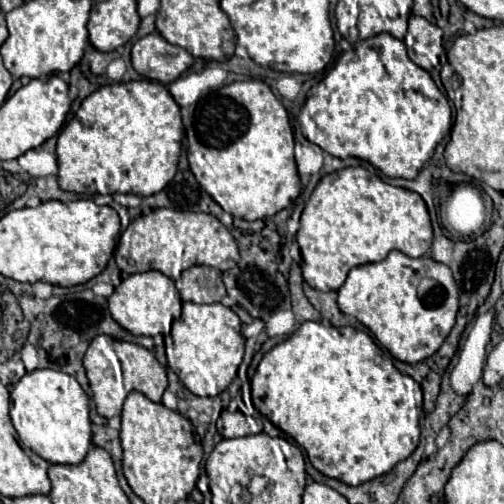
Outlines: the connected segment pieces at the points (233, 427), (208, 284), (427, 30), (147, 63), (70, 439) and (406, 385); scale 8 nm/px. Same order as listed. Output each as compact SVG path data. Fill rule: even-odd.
M224 410L218 418L218 432L224 438L240 438L260 433L262 423L251 416L244 416L242 412L228 412Z
M190 266L176 280L176 288L184 302L212 304L226 296L222 274L210 266Z
M411 15L404 44L408 48L410 60L420 68L430 70L439 65L439 55L442 52L442 30L436 24L430 24L420 16Z
M158 32L140 38L132 46L132 66L138 74L148 80L170 84L178 76L182 76L195 58L180 46L166 42Z
M58 370L28 372L10 392L10 418L20 442L50 464L80 464L92 442L88 396L70 374Z
M304 322L304 324L300 324L284 342L276 344L272 350L268 350L264 354L264 358L260 360L260 364L256 368L254 378L251 379L251 394L256 410L262 412L276 428L280 428L282 432L286 432L288 436L292 436L298 442L298 446L302 446L306 450L312 466L318 472L322 472L328 478L336 478L336 480L340 480L344 484L350 484L350 486L364 484L368 480L374 480L378 476L390 472L398 462L406 460L416 450L418 440L420 440L420 417L423 406L423 391L420 384L412 377L400 374L396 370L396 366L392 364L392 358L388 358L384 354L384 350L380 346L376 346L376 342L366 332L356 330L352 326L336 328L336 326L322 324L322 322Z

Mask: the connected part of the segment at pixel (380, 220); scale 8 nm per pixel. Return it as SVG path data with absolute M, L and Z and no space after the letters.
M358 166L358 168L344 168L334 174L322 176L310 200L304 206L296 240L302 252L304 280L312 288L330 292L330 290L338 290L344 284L348 272L354 266L382 262L390 254L390 250L398 250L410 258L420 258L428 254L432 246L432 224L430 224L430 216L420 194L386 184L380 176Z

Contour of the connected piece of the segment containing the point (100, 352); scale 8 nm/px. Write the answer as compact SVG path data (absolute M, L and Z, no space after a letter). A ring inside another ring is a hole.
M106 334L98 335L90 342L86 356L84 356L84 368L86 368L88 380L90 380L90 388L94 392L94 402L96 402L98 414L104 418L118 416L122 412L122 404L124 404L126 396L132 390L146 394L152 402L160 402L160 398L168 386L166 370L158 364L158 360L154 358L154 354L150 350L146 350L140 344L114 340L112 336Z

